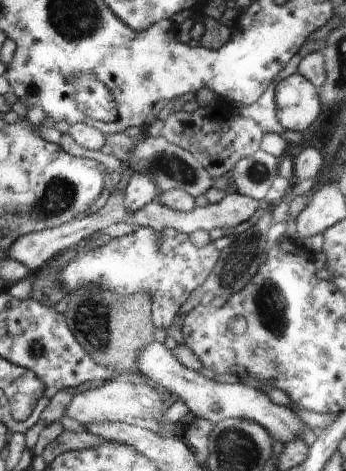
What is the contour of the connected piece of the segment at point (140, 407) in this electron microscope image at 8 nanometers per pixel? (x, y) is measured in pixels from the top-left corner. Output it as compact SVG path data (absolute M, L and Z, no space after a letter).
M125 376L107 380L104 385L77 393L71 398L65 415L69 419L79 421L83 427L103 421L125 422L152 431L158 435L159 424L165 420L167 409L163 409L166 393L159 391L147 383L131 383Z

